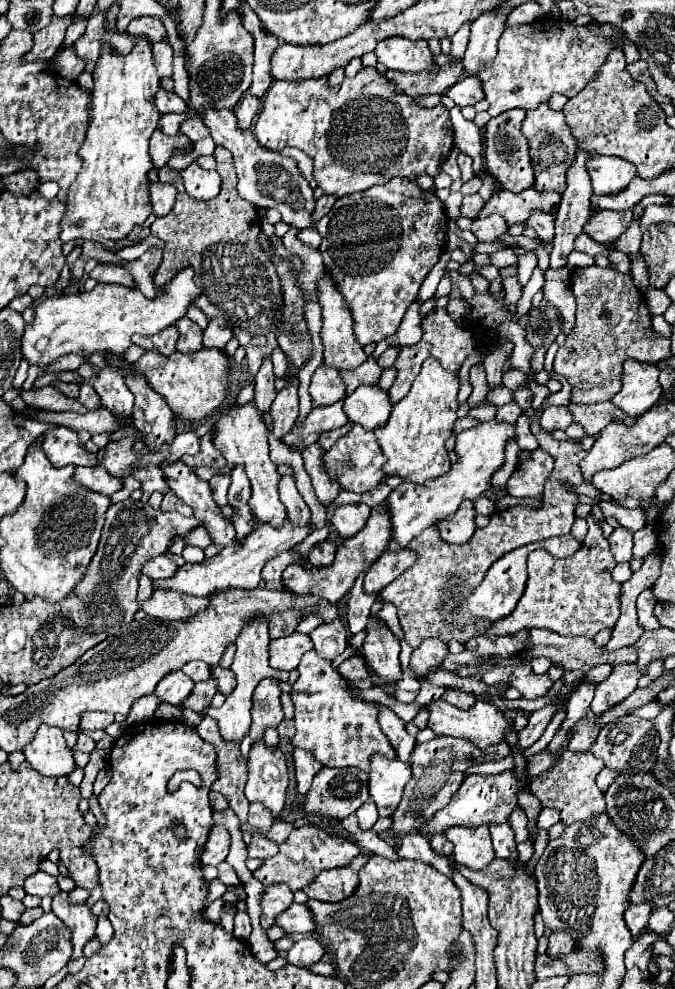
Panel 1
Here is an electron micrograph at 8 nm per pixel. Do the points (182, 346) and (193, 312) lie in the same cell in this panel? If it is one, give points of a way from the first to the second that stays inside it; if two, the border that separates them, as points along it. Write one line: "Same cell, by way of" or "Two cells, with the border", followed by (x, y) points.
Two cells, with the border (186, 316), (188, 317), (188, 319), (194, 321), (194, 323), (197, 323), (200, 326), (200, 329), (203, 330)

